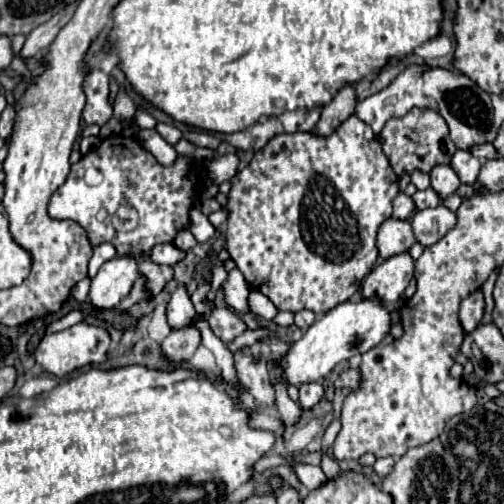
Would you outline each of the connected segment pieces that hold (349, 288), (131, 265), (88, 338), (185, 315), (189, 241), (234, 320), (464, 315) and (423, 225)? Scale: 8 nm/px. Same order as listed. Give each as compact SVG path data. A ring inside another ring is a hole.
M350 115L330 137L316 137L312 133L286 133L286 135L276 135L262 151L258 151L252 159L252 163L238 171L232 177L232 189L228 193L228 205L226 209L230 211L228 215L228 227L226 227L226 245L228 253L232 255L236 267L242 271L246 283L250 289L256 289L264 293L280 311L302 311L310 309L316 315L324 315L324 311L330 311L336 307L336 303L348 301L362 285L362 279L372 271L376 259L378 259L378 249L376 249L376 231L392 215L392 199L398 195L398 177L392 171L382 145L378 141L378 135L368 127L364 121L360 121L356 115Z
M110 259L90 285L90 303L98 309L114 309L134 287L138 265L134 259Z
M78 323L66 331L58 331L52 335L44 335L44 339L40 341L40 345L34 351L34 359L36 363L56 375L56 377L64 377L84 365L92 365L92 363L102 363L106 359L106 351L110 345L110 335L106 329L102 327L94 327L94 325L86 325L86 323Z
M178 285L168 301L168 323L172 329L186 327L192 323L192 317L196 315L190 293L186 285Z
M188 229L180 231L180 233L176 235L176 239L174 239L174 245L176 245L178 249L182 249L182 251L188 251L188 249L192 249L196 243L198 243L198 241L194 239L194 235L192 235Z
M214 309L208 321L210 321L210 329L214 331L214 335L222 339L224 343L230 343L234 337L246 331L246 323L232 309Z
M474 291L470 297L462 301L460 307L460 323L464 327L464 333L472 333L480 323L484 315L484 297L482 291Z
M438 205L434 209L418 211L412 217L414 237L424 247L434 245L436 241L440 241L454 225L456 225L456 213L450 211L446 205Z

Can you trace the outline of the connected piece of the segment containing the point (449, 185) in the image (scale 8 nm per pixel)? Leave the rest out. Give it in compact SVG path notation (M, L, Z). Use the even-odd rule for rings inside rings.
M450 165L434 167L432 173L430 173L430 179L432 179L432 189L438 193L438 197L442 201L448 199L450 195L454 195L456 189L460 187L460 179Z

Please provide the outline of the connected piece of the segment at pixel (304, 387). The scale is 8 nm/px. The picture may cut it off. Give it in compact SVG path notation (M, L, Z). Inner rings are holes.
M302 383L298 389L300 389L300 407L302 409L314 407L324 397L324 389L320 383Z

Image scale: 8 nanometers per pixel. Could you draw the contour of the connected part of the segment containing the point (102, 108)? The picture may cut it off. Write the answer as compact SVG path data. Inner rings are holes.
M92 69L84 81L84 91L86 91L86 107L82 119L86 123L104 125L112 117L110 77L100 69Z

